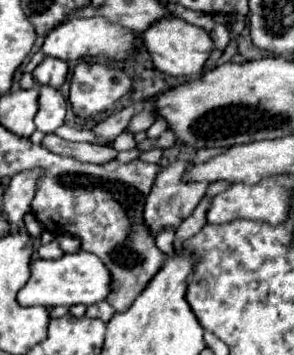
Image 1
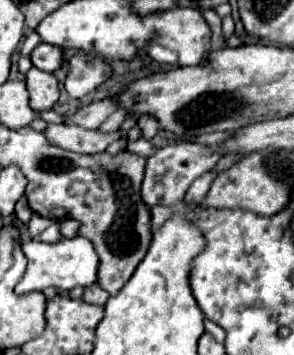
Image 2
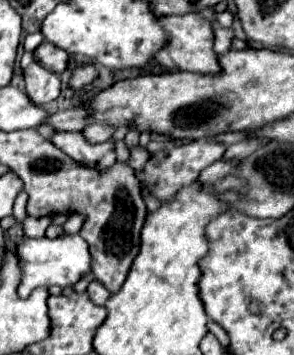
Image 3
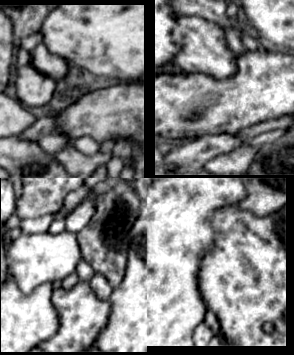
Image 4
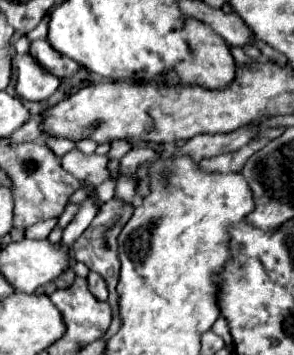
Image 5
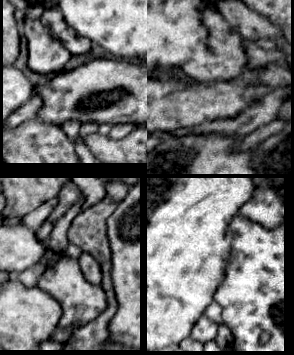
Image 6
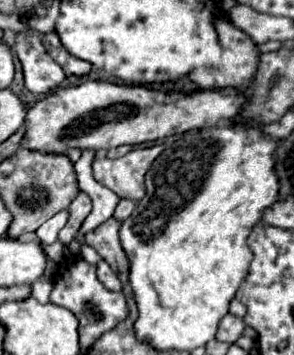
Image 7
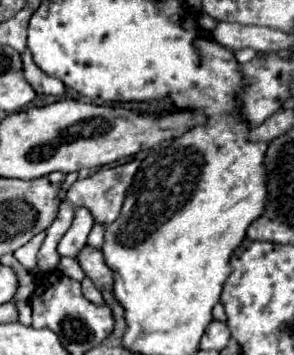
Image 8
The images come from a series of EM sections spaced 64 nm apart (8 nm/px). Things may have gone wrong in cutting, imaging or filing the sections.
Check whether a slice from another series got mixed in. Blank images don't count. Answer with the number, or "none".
none

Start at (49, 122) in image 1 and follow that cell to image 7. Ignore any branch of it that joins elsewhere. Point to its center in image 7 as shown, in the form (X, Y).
(41, 74)

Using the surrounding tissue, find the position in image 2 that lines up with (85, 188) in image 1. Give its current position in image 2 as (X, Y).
(79, 173)

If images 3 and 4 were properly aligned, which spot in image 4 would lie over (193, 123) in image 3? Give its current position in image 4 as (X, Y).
(200, 120)

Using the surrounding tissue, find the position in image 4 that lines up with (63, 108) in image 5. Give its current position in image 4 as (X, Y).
(60, 112)

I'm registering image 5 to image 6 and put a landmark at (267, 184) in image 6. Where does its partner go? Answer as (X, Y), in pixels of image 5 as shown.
(271, 195)

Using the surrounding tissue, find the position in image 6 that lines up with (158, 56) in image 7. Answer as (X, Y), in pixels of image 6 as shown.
(155, 51)

